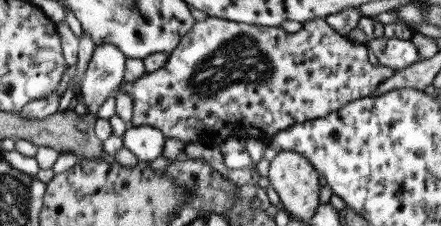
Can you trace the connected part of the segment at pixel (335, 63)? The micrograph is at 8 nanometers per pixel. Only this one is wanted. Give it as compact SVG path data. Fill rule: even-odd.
M208 16L203 21L193 24L191 31L182 37L179 46L170 53L169 60L161 69L153 73L145 73L133 83L121 83L115 91L111 91L111 96L115 97L119 90L125 90L127 96L133 98L134 115L131 119L132 125L155 127L160 129L166 138L175 137L175 139L183 141L186 145L195 142L222 143L230 139L232 134L246 139L258 138L263 133L267 133L267 135L275 134L304 121L325 117L327 114L351 103L351 101L371 95L371 92L377 86L395 75L396 71L389 66L371 65L368 59L368 47L363 44L355 45L347 35L340 34L337 30L331 28L325 18L315 17L303 22L302 25L303 27L299 31L287 33L281 26L267 27L257 24L240 24L236 21L227 21L218 17Z

